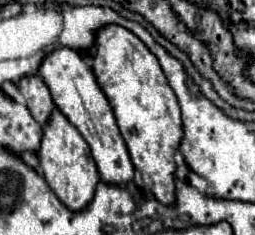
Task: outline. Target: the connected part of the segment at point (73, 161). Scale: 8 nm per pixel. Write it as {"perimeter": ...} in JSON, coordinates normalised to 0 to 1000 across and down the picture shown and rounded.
{"perimeter":[[[216,464],[200,481],[192,523],[169,532],[153,694],[176,736],[184,787],[216,813],[216,830],[263,889],[318,898],[349,872],[349,855],[373,830],[373,796],[388,779],[388,728],[373,685],[357,677],[341,600],[318,583],[318,566],[263,515],[263,498],[231,464]]]}

